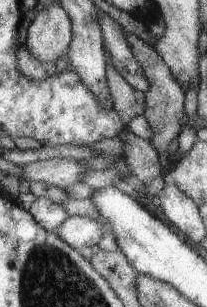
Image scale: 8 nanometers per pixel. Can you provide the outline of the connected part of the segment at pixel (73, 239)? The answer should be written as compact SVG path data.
M100 215L98 221L84 216L68 216L58 225L54 233L70 247L80 251L83 247L96 245L106 229L108 225Z

